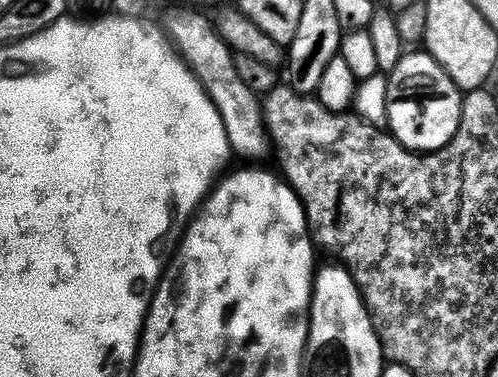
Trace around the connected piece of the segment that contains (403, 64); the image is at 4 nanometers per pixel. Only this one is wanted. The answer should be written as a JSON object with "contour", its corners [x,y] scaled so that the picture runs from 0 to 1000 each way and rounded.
{"contour":[[[859,135],[823,138],[829,141],[809,151],[791,175],[781,202],[781,236],[769,244],[779,308],[777,340],[809,390],[827,403],[878,403],[908,377],[922,345],[930,316],[930,247]]]}

